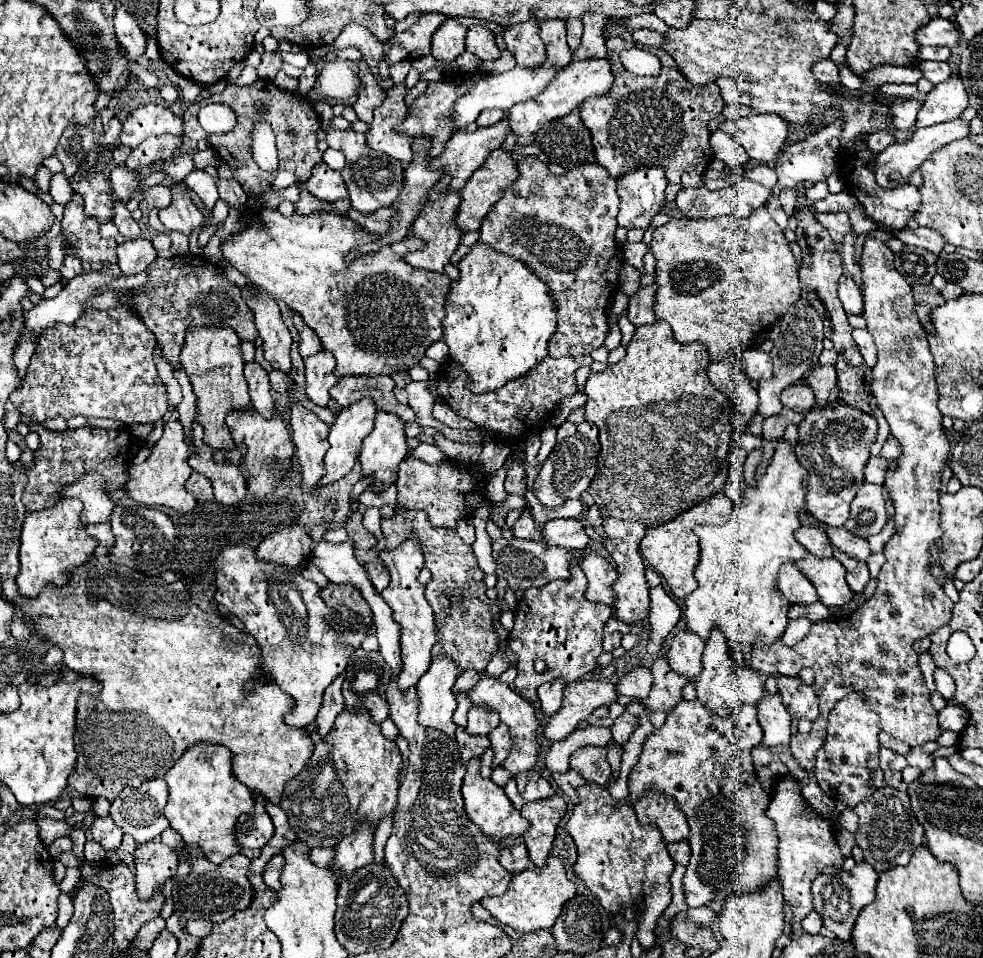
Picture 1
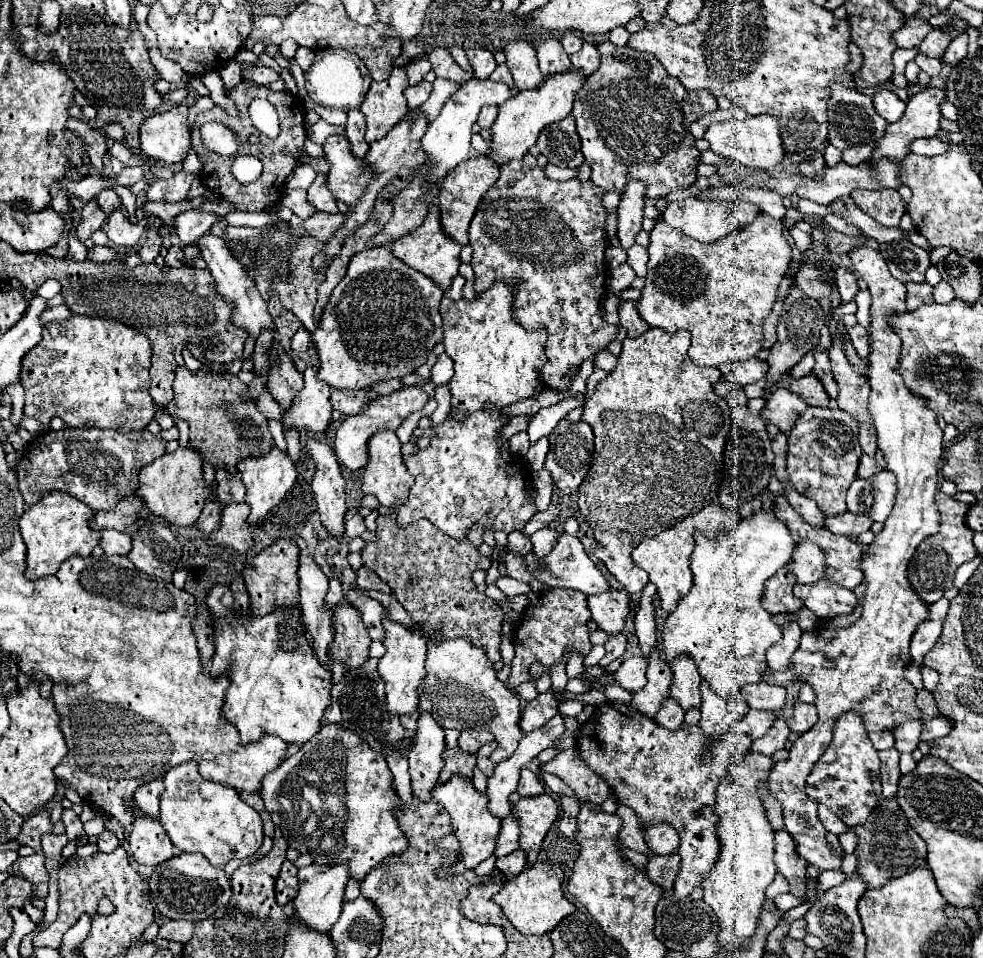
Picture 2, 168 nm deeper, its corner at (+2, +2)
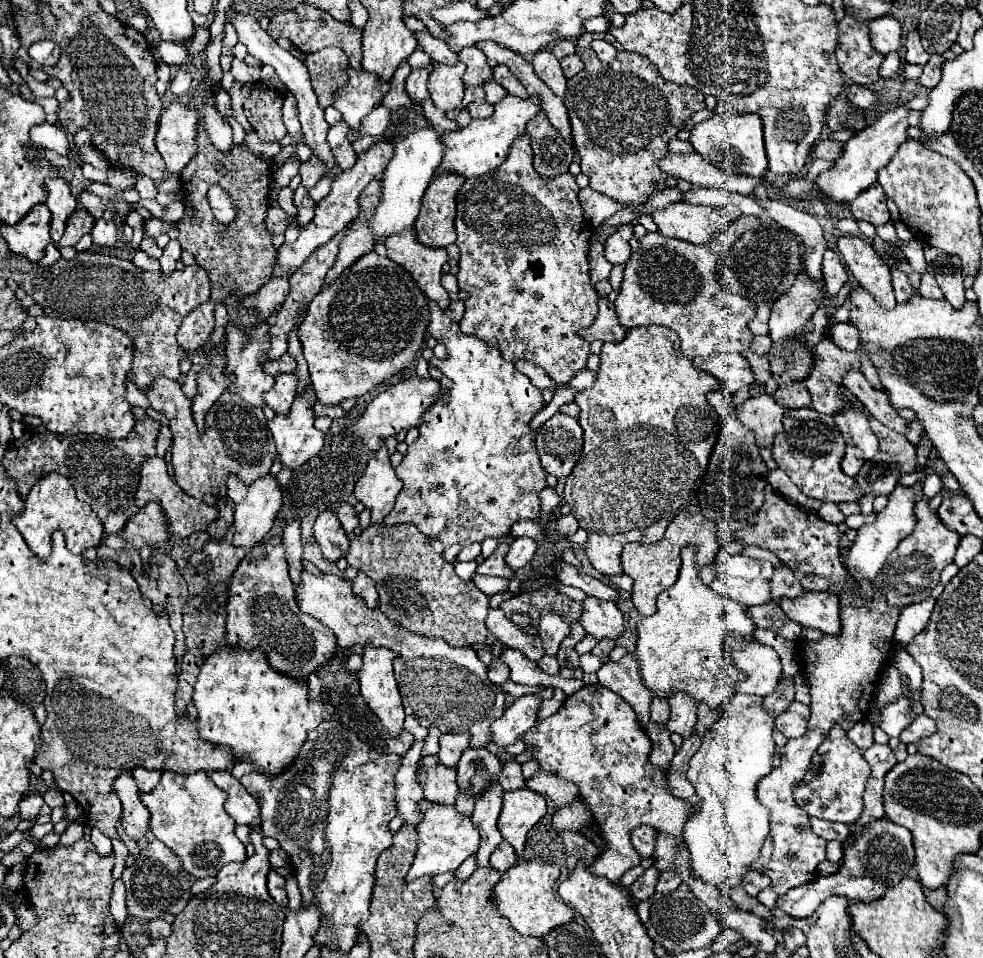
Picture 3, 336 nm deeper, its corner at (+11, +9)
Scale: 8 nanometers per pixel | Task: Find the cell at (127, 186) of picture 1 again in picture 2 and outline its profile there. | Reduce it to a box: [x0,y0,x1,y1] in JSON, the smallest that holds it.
[97,190,121,214]

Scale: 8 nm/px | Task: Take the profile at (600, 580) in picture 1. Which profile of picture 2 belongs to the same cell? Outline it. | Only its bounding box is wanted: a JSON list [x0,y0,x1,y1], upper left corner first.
[587,588,629,634]

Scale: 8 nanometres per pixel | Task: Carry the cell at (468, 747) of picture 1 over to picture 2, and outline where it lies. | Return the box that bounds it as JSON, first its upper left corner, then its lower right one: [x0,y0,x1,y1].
[439,750,477,784]

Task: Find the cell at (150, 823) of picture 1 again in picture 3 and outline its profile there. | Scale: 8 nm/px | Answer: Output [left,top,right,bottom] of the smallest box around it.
[132,767,162,793]

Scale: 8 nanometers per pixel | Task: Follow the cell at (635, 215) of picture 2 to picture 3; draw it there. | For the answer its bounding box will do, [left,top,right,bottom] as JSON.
[604,225,632,265]

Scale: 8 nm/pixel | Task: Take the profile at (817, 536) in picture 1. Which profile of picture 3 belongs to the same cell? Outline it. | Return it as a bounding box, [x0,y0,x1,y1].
[770,567,802,601]

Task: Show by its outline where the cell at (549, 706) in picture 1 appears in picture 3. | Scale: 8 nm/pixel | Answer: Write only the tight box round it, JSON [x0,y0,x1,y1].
[492,695,540,747]

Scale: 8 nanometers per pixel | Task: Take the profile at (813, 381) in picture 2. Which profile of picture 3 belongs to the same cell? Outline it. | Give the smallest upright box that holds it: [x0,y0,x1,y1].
[772,381,810,409]

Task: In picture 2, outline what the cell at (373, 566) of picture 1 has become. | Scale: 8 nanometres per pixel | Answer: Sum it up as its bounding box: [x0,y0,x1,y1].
[357,566,391,592]

